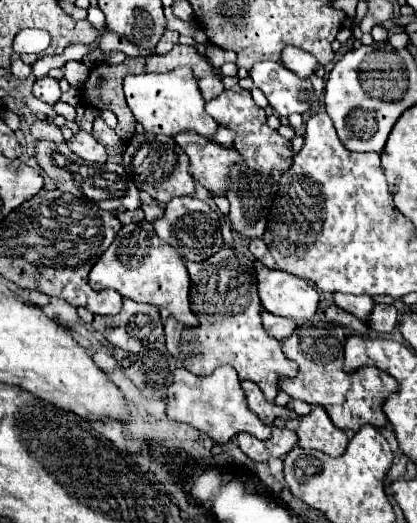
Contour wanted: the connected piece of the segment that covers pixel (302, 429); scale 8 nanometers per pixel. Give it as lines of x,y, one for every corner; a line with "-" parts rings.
314,406
310,414
298,420
276,419
282,428
292,428
298,434
298,442
304,448
320,450
328,456
342,456
348,446
348,436
332,424
322,406

